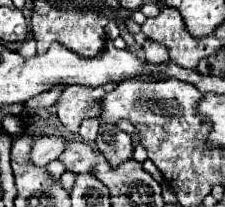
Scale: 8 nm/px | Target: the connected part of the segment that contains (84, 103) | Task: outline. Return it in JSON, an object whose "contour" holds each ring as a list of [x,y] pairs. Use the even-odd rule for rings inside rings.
{"contour":[[[66,86],[60,92],[60,98],[56,102],[58,118],[60,122],[72,132],[78,132],[78,126],[84,118],[90,118],[92,114],[98,114],[98,102],[104,98],[108,90],[114,86],[98,86],[98,88],[86,88],[86,86]]]}

